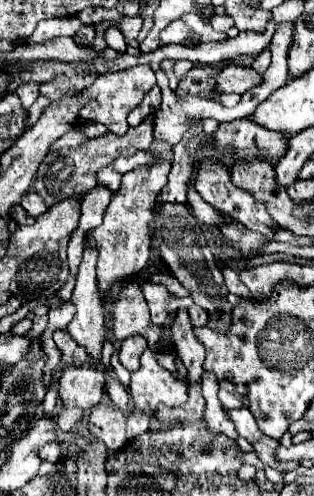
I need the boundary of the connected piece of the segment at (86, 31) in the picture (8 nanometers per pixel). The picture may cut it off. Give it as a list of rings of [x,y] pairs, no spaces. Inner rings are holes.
[[[83,25],[83,27],[73,35],[73,41],[75,41],[79,47],[89,47],[89,45],[93,45],[95,35],[97,35],[97,27],[95,27],[95,25]]]

